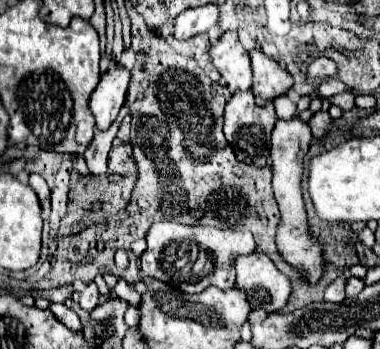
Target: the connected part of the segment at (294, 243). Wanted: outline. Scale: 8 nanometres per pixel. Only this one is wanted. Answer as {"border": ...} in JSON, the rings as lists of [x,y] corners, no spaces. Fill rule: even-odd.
{"border":[[[299,117],[291,121],[277,121],[273,135],[271,135],[271,161],[273,161],[273,193],[279,205],[279,225],[277,225],[277,249],[285,263],[295,267],[309,285],[315,285],[325,271],[325,257],[323,257],[323,243],[311,235],[303,193],[301,193],[301,177],[303,177],[303,159],[311,147],[311,129]]]}

